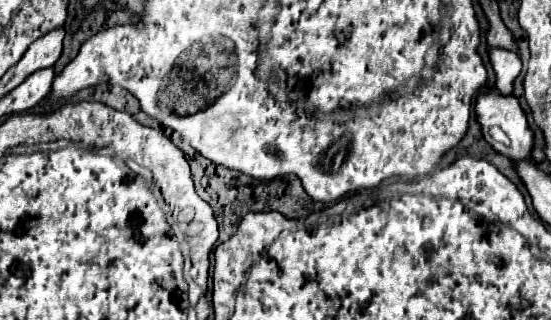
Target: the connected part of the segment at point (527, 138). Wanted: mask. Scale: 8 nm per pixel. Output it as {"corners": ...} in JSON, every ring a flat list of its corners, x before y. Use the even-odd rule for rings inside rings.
{"corners":[[499,92,481,94,481,96,477,98,475,112,477,112,479,124,483,126,483,138,485,138,499,154,503,154,505,158,509,158,511,162,521,162,521,160,533,162,531,150,533,150,533,144,535,144,535,134,533,134,533,130,529,128,529,124,527,124,527,114,525,114,525,110,521,108,521,104,519,104,519,100,517,100,515,96,501,96],[493,126,499,126,499,128,507,134,509,144,501,144,501,142,495,142,495,140,493,140,493,136,491,136,491,128,493,128]]}

